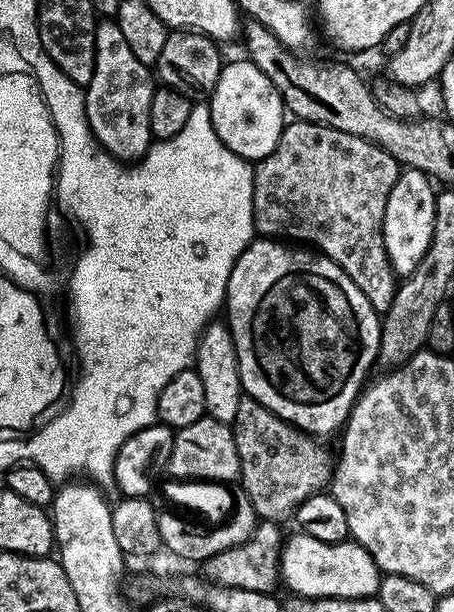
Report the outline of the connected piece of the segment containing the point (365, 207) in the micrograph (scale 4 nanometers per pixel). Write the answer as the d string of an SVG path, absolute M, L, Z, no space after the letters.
M291 121L284 126L273 153L258 160L253 170L253 217L256 232L276 241L300 239L303 242L300 244L318 249L347 274L353 285L361 289L361 293L365 293L369 305L373 305L375 311L382 313L390 309L397 276L385 253L383 222L385 201L389 201L389 189L393 189L395 177L401 170L400 164L389 157L385 149L361 137L353 137L353 133L341 133L341 129L333 129L320 123Z

